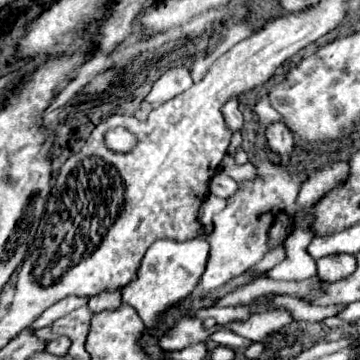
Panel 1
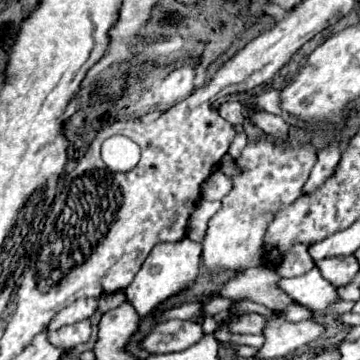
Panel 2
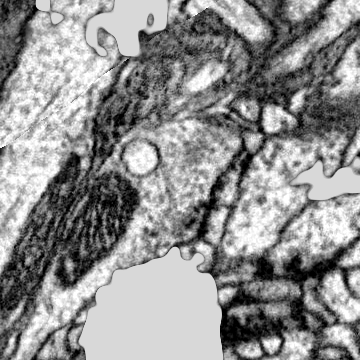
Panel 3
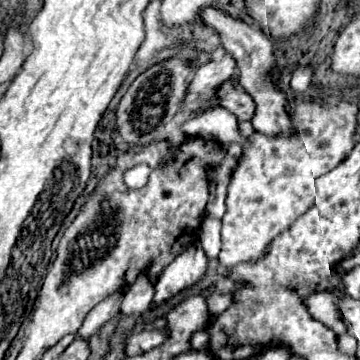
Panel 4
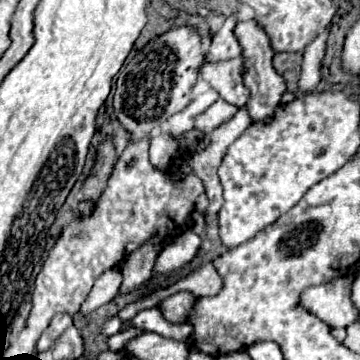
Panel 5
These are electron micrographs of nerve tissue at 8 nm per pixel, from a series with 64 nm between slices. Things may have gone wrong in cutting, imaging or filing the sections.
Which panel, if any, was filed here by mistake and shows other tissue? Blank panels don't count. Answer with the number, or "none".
none

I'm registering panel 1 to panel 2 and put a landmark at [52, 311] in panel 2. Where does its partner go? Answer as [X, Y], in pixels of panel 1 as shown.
[46, 303]

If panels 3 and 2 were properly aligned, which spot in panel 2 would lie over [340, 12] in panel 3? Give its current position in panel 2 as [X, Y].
[315, 6]

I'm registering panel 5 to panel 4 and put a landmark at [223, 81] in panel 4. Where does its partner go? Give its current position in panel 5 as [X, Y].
[223, 72]

